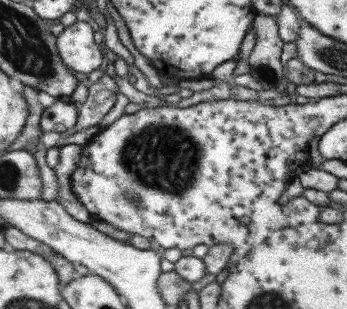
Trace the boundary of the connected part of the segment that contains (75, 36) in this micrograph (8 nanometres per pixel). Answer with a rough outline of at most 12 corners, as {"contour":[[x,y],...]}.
{"contour":[[78,20],[57,36],[63,63],[87,75],[105,55],[88,22]]}

